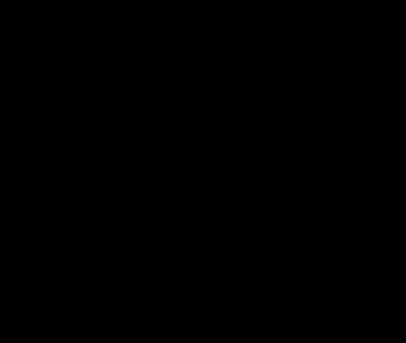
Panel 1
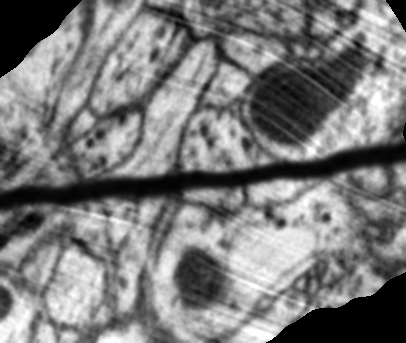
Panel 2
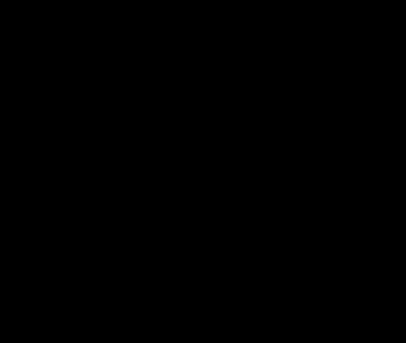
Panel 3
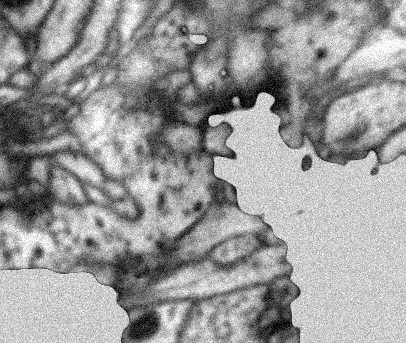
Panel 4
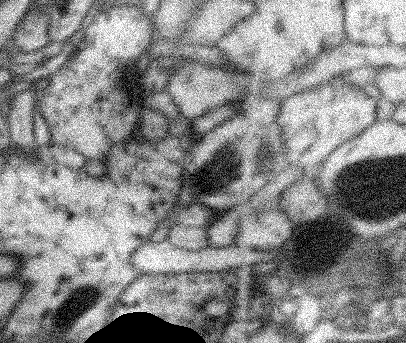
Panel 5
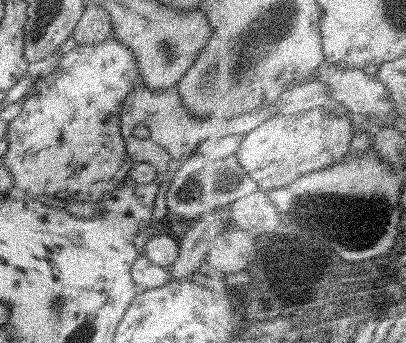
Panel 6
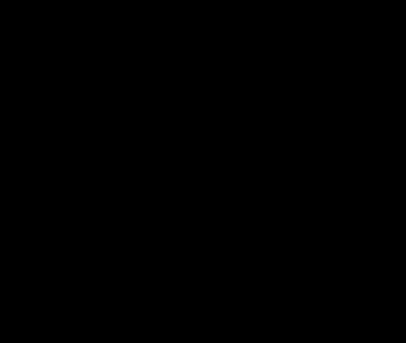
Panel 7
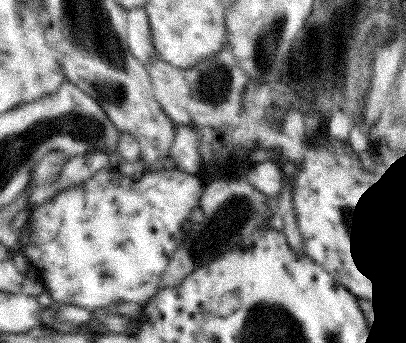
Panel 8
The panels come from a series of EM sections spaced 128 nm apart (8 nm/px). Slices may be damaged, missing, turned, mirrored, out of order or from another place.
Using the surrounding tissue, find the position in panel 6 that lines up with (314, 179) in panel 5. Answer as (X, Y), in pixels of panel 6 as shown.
(275, 196)

